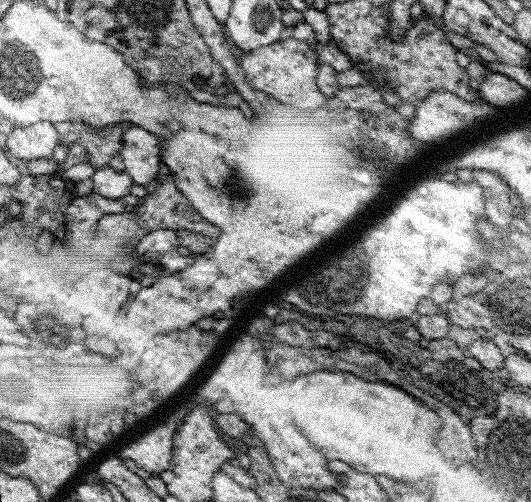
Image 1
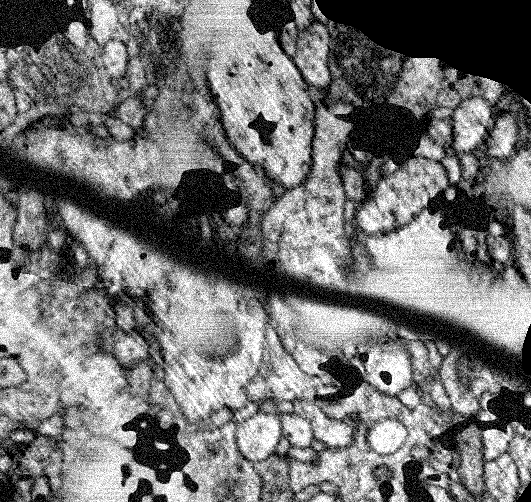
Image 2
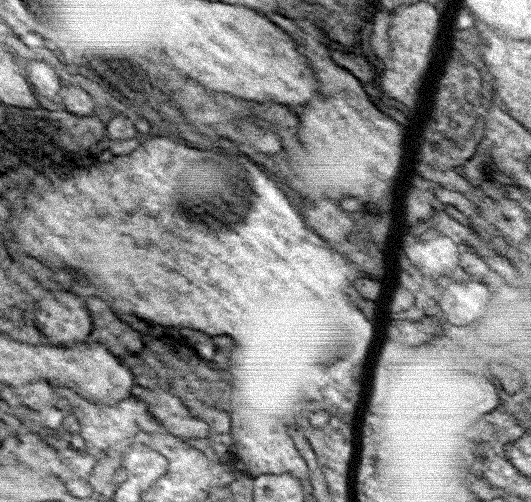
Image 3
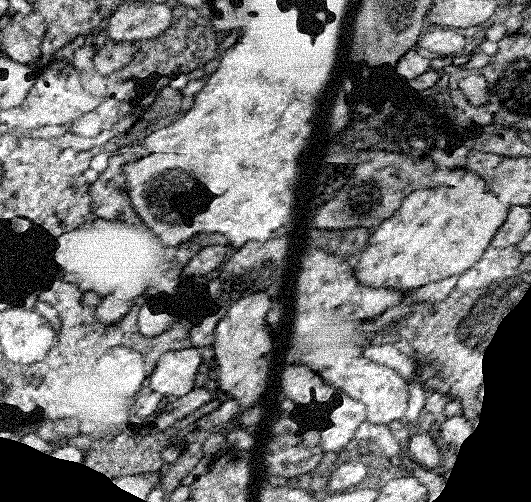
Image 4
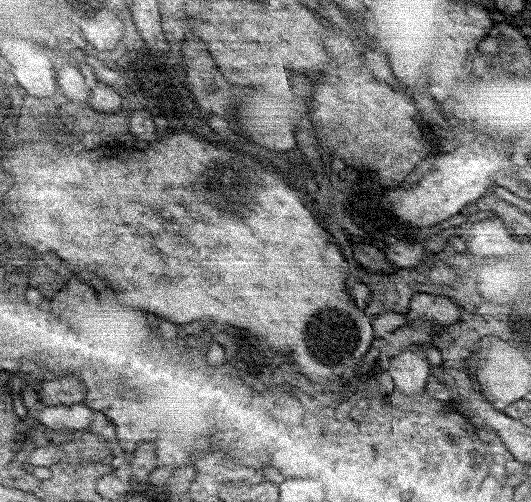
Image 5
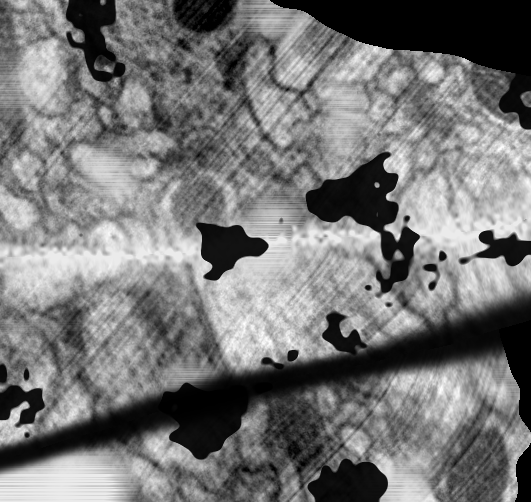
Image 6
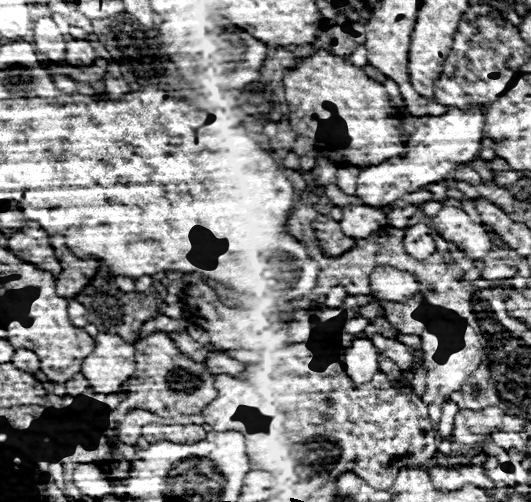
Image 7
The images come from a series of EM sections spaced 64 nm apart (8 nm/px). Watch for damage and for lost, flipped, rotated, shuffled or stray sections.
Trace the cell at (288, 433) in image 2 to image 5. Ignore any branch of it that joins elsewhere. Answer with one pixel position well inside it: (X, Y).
(409, 335)

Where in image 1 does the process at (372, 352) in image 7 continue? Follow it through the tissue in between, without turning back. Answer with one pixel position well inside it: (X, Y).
(140, 156)

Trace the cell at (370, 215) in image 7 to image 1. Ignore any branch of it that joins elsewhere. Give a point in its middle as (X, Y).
(165, 240)

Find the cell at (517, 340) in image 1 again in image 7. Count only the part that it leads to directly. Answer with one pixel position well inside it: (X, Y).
(2, 6)

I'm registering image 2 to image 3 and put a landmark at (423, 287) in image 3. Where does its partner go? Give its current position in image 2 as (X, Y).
(359, 399)

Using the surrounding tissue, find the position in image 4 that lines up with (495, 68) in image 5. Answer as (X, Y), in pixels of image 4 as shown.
(282, 437)

